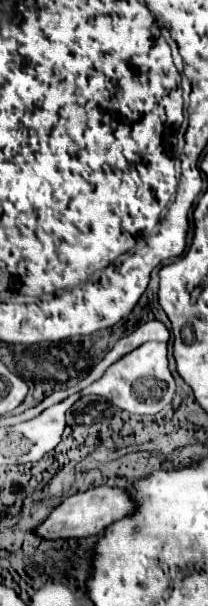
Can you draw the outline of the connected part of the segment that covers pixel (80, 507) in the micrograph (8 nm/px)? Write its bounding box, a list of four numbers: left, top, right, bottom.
[34,487,134,539]

